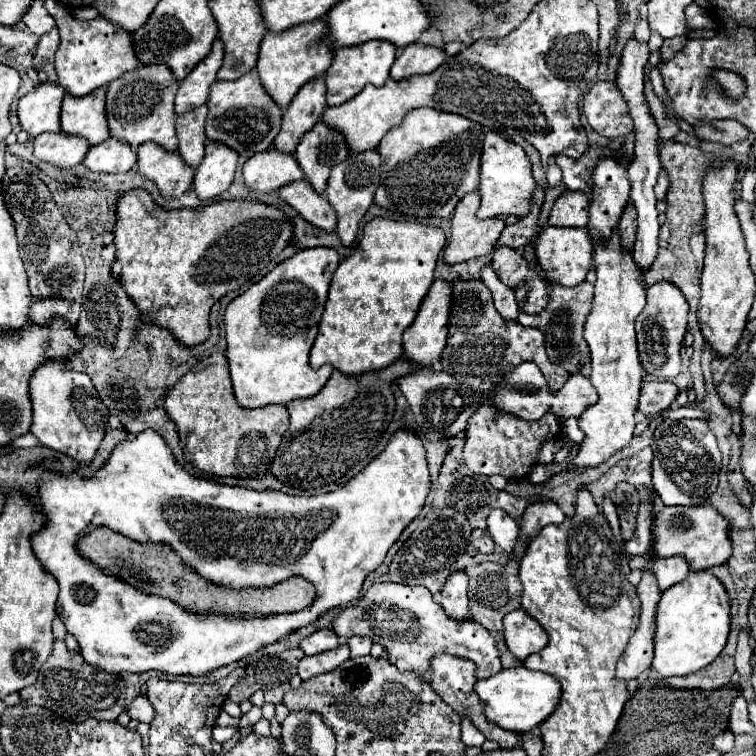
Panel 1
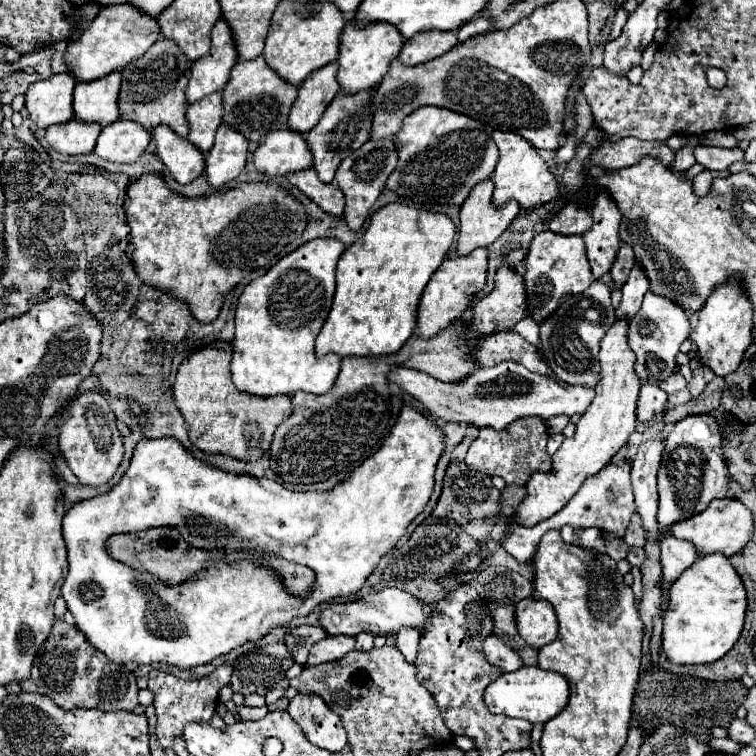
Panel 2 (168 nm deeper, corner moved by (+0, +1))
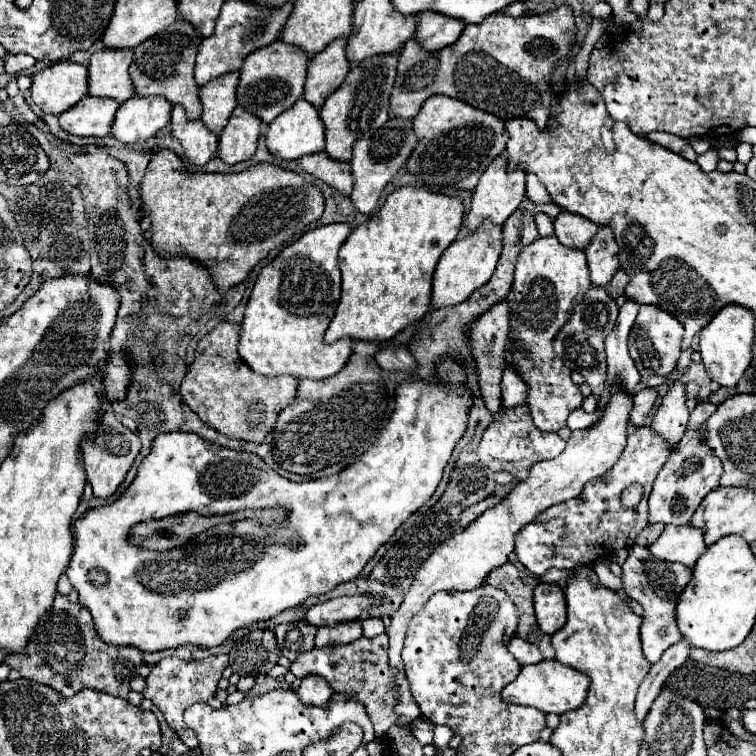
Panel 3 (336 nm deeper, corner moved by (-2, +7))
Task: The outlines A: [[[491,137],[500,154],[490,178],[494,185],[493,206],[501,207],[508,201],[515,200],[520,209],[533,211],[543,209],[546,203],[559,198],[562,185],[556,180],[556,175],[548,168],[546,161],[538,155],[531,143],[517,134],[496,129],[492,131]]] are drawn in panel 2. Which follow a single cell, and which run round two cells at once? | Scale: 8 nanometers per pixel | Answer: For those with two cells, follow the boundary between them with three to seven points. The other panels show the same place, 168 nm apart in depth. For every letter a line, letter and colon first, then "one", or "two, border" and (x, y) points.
A: one

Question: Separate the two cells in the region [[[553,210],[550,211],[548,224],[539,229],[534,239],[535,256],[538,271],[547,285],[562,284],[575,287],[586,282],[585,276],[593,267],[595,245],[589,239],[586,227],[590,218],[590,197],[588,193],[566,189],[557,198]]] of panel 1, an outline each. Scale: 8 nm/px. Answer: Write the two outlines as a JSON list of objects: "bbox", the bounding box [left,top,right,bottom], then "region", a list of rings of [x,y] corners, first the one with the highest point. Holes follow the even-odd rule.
[{"bbox":[548,189,590,228],"region":[[[566,189],[552,208],[548,220],[550,225],[568,228],[584,228],[588,225],[590,218],[588,193]]]},{"bbox":[534,224,595,287],"region":[[[546,224],[539,229],[534,239],[535,256],[537,257],[538,271],[547,285],[562,284],[566,287],[575,287],[586,282],[585,276],[593,267],[595,245],[589,239],[588,228],[557,227]]]}]

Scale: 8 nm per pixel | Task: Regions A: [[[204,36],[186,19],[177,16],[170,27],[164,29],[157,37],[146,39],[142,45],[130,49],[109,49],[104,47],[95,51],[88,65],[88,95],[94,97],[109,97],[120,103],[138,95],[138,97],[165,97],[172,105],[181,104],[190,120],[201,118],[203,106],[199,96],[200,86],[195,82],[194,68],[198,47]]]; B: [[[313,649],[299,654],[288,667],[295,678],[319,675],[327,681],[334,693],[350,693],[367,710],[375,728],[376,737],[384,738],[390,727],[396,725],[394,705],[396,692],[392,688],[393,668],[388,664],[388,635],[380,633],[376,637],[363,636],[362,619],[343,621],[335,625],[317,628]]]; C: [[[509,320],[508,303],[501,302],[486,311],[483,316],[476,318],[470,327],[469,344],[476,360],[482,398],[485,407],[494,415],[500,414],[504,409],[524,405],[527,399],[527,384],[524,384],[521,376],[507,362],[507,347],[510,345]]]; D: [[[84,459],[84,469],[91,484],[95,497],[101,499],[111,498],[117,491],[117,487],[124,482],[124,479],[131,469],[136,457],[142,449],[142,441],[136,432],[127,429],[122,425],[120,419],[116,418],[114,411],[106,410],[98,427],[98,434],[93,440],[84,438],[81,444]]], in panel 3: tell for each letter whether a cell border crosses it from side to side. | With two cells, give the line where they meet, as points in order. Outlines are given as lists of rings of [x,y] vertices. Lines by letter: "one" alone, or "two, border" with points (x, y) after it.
A: two, border (134, 48), (128, 73), (135, 94)
B: two, border (362, 636), (344, 644), (327, 644), (315, 647)
C: two, border (507, 363), (504, 366), (500, 383), (502, 409)
D: one

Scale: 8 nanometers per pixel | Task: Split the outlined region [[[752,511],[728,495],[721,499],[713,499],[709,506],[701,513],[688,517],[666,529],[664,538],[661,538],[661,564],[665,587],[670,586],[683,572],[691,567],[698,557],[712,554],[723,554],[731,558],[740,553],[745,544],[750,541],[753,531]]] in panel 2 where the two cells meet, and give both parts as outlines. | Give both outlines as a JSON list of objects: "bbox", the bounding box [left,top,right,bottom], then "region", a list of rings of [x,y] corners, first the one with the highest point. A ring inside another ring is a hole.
[{"bbox":[666,495,753,558],"region":[[[728,495],[721,499],[713,499],[701,513],[673,523],[673,526],[666,529],[666,533],[671,534],[673,538],[688,540],[693,543],[698,557],[723,554],[725,557],[731,558],[732,555],[740,553],[745,544],[750,541],[753,526],[752,511],[742,505],[741,501]]]},{"bbox":[661,533,698,587],"region":[[[665,533],[661,538],[661,564],[665,587],[670,586],[698,559],[697,550],[688,540],[673,538]]]}]

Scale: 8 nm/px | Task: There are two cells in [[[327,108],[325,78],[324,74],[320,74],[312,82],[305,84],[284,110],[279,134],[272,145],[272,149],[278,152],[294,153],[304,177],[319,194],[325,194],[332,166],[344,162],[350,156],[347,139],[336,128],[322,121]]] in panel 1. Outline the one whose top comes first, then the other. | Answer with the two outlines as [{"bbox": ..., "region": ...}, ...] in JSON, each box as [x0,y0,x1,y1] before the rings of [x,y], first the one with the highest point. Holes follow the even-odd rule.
[{"bbox":[272,74,327,153],"region":[[[320,74],[312,82],[305,84],[284,110],[281,128],[272,149],[295,153],[302,136],[322,121],[327,108],[325,78],[324,74]]]},{"bbox":[294,121,350,194],"region":[[[320,121],[302,136],[294,156],[314,191],[325,194],[332,166],[344,162],[350,149],[341,132]]]}]

